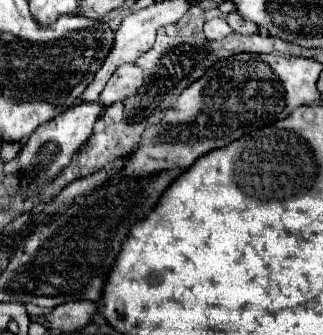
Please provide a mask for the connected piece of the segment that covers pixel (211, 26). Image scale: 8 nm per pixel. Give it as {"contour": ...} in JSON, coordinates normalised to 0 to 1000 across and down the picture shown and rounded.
{"contour":[[[653,57],[635,69],[635,110],[641,116],[697,116],[715,99],[715,81],[697,57]]]}

